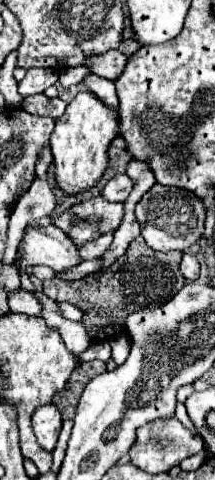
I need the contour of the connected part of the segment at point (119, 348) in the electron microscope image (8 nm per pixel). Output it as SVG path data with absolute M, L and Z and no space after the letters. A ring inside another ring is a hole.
M119 336L119 338L111 340L111 348L113 348L113 360L121 366L129 356L129 338L127 336Z

